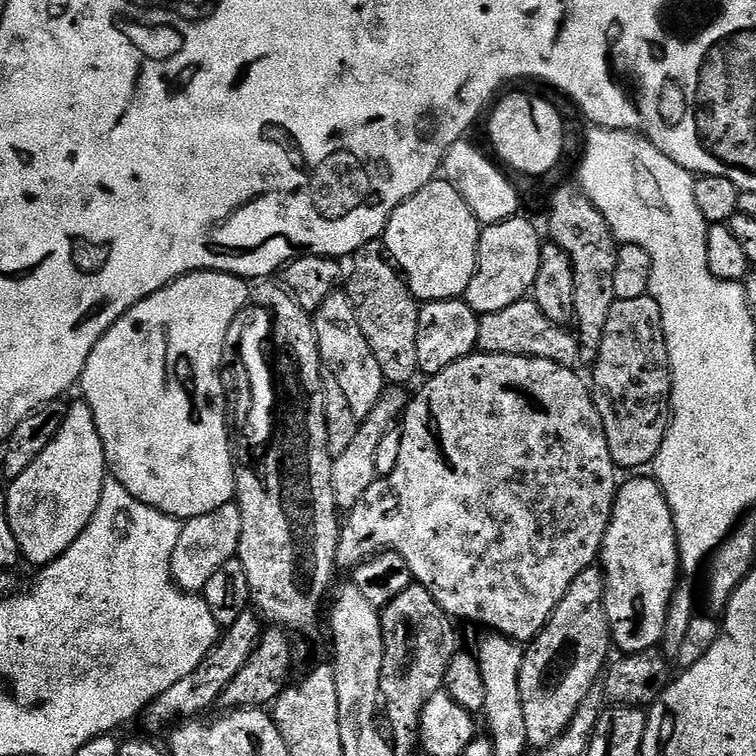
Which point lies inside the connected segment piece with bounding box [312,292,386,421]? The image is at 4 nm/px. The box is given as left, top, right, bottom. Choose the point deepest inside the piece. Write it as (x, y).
(343, 350)

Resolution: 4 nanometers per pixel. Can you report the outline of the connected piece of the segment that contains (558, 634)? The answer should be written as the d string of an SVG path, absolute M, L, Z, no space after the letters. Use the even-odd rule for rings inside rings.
M593 566L585 572L580 572L578 578L566 590L562 602L550 614L546 626L527 645L524 657L519 657L518 667L518 694L522 698L522 718L526 722L526 738L528 747L532 750L545 748L547 744L553 744L570 726L575 718L576 711L581 704L589 699L592 687L597 687L602 673L605 671L604 659L610 649L610 633L606 627L605 617L602 615L602 603L604 600L604 581L599 567Z

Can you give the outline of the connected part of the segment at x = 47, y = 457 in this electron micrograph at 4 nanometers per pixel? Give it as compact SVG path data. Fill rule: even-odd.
M77 402L69 412L63 413L60 427L56 429L52 441L42 450L42 454L38 454L38 458L19 478L7 485L8 532L12 535L11 543L14 548L16 543L15 551L24 552L24 560L28 564L43 566L57 563L61 554L76 541L78 534L86 530L94 510L98 510L105 483L104 447L98 438L98 430L94 426L87 404Z

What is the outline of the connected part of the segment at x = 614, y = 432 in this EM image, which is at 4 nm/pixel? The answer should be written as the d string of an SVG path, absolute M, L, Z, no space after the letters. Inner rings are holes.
M645 294L629 300L613 299L606 314L598 358L591 368L592 405L600 416L604 441L610 450L613 464L620 470L644 468L647 464L649 467L655 461L668 433L668 421L672 419L672 373L668 370L668 351L664 345L664 330L660 327L660 311L651 296Z

